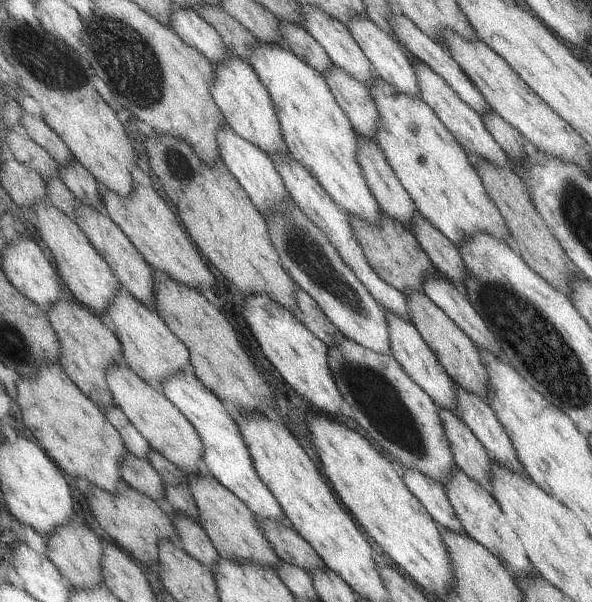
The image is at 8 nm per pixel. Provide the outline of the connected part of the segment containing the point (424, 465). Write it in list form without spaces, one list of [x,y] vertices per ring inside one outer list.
[[[345,338],[341,345],[328,347],[327,363],[341,397],[353,411],[355,421],[373,435],[375,443],[393,455],[401,467],[447,485],[456,464],[439,409],[423,389],[405,375],[393,357],[378,354]]]

